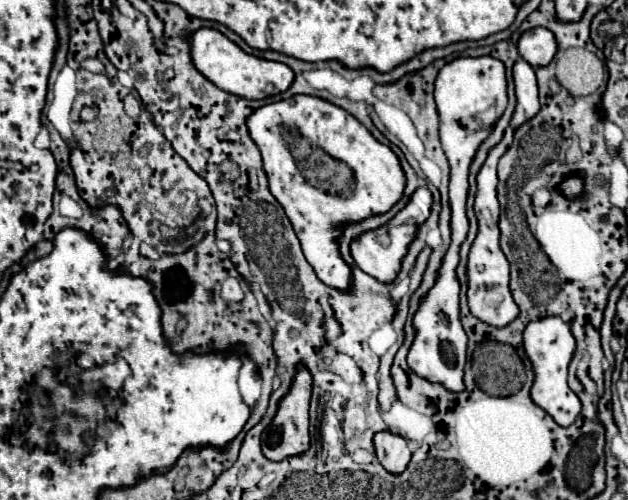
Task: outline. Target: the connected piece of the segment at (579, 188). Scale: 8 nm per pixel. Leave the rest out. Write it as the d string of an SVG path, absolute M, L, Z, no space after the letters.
M571 176L561 184L561 190L567 196L579 196L579 194L583 194L583 180L579 176Z

